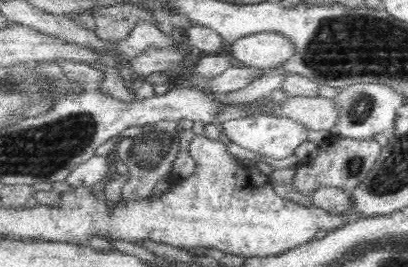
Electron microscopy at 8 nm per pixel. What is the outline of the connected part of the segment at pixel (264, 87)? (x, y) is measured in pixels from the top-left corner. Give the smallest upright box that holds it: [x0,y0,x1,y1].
[213,68,288,105]

